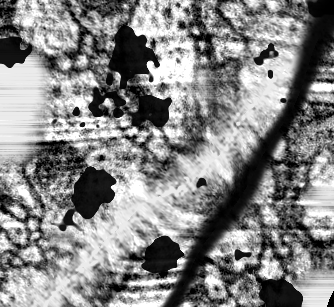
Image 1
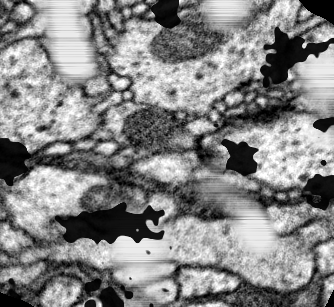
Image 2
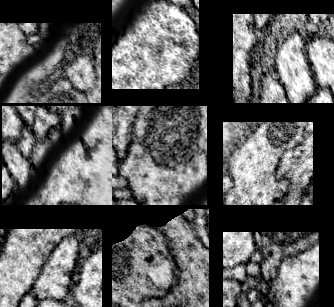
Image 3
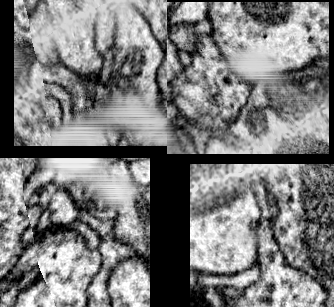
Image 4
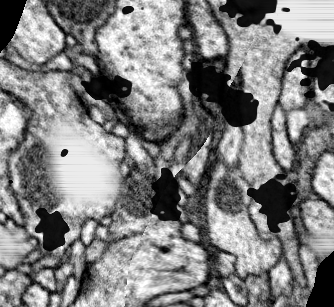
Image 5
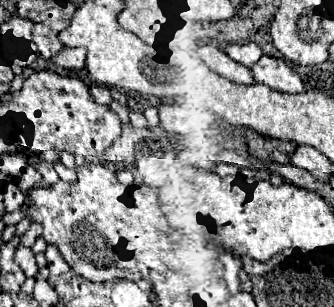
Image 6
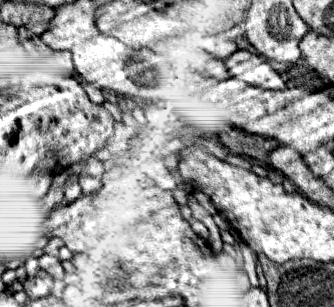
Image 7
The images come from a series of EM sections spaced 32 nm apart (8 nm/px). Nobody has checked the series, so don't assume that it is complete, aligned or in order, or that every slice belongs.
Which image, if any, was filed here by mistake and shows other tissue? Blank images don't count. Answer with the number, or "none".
4

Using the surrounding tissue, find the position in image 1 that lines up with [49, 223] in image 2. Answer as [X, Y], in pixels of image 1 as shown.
[245, 231]

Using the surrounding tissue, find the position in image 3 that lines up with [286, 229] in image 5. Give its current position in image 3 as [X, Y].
[301, 181]

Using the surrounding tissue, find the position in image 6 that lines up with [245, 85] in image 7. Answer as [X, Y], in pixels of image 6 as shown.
[270, 90]

